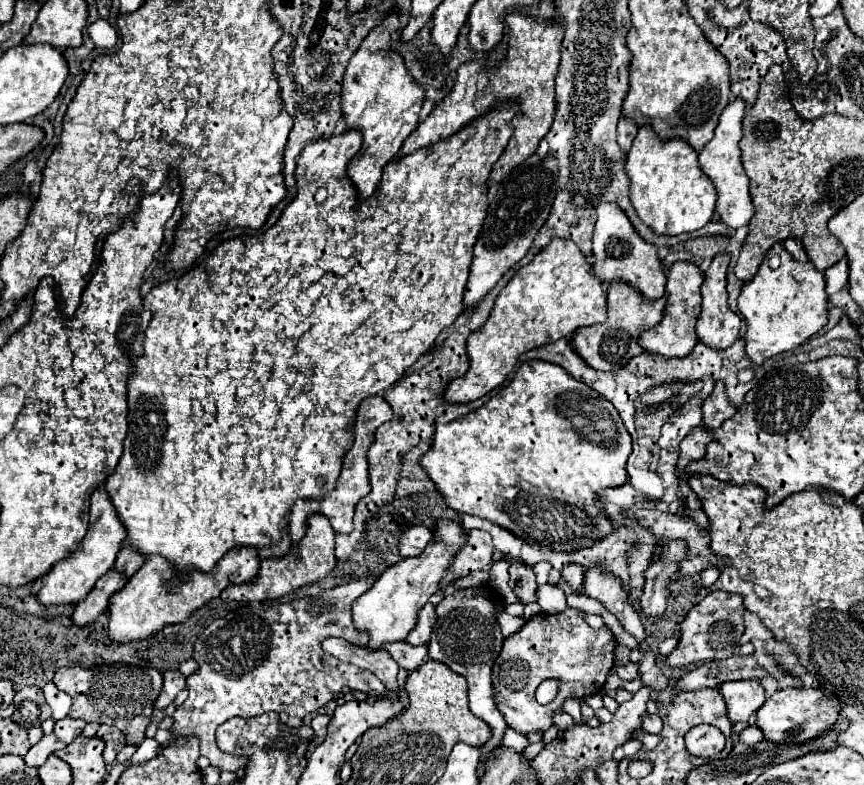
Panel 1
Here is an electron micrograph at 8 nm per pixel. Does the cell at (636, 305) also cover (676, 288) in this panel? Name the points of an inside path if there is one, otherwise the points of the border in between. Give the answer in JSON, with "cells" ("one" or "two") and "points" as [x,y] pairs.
{"cells":"two","points":[[645,351],[639,345],[640,336],[646,330],[654,328],[654,326],[657,326],[662,321],[667,304],[665,295]]}

